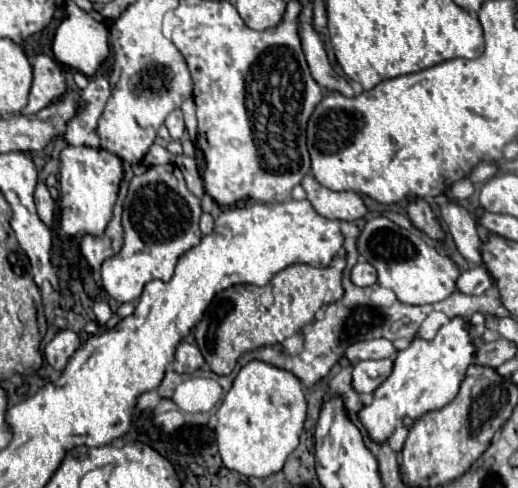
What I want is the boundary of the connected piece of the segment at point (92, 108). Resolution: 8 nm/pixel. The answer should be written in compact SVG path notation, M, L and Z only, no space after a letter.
M104 76L90 78L90 84L86 90L80 92L80 110L74 118L66 122L64 140L72 146L90 146L100 148L100 138L96 134L98 118L102 116L102 110L106 106L106 100L110 96L110 84Z

